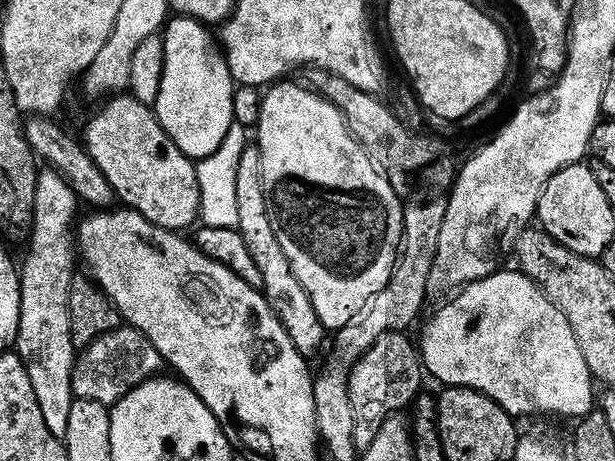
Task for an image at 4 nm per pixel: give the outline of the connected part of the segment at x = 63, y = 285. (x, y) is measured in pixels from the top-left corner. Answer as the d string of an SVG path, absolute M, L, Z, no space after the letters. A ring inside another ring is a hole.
M50 166L43 167L36 182L34 219L28 229L30 249L18 273L20 318L16 351L28 370L32 390L36 390L40 414L44 414L44 422L48 422L48 430L59 438L64 434L64 426L68 426L68 409L76 399L70 389L76 345L70 329L68 294L76 278L74 211L78 206L80 199L65 177Z

